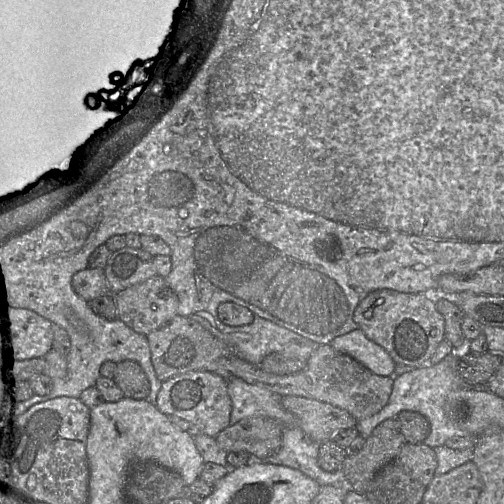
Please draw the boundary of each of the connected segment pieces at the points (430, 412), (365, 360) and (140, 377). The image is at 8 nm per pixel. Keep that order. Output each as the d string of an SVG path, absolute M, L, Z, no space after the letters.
M466 344L465 347L452 347L451 353L433 366L417 368L395 377L388 403L378 413L358 421L356 428L359 434L367 439L384 420L397 417L404 410L414 411L426 417L431 426L430 434L424 440L424 444L433 448L437 455L438 466L435 476L443 475L468 461L473 461L474 449L457 450L443 446L449 438L467 436L467 433L457 428L449 419L445 412L445 403L449 393L453 390L472 389L470 384L455 374L458 359L468 352L471 351L466 348Z
M359 328L336 337L330 346L379 376L391 376L395 371L396 364L387 351L369 340Z
M124 360L117 363L112 379L122 390L124 397L147 399L150 393L149 379L136 361Z

